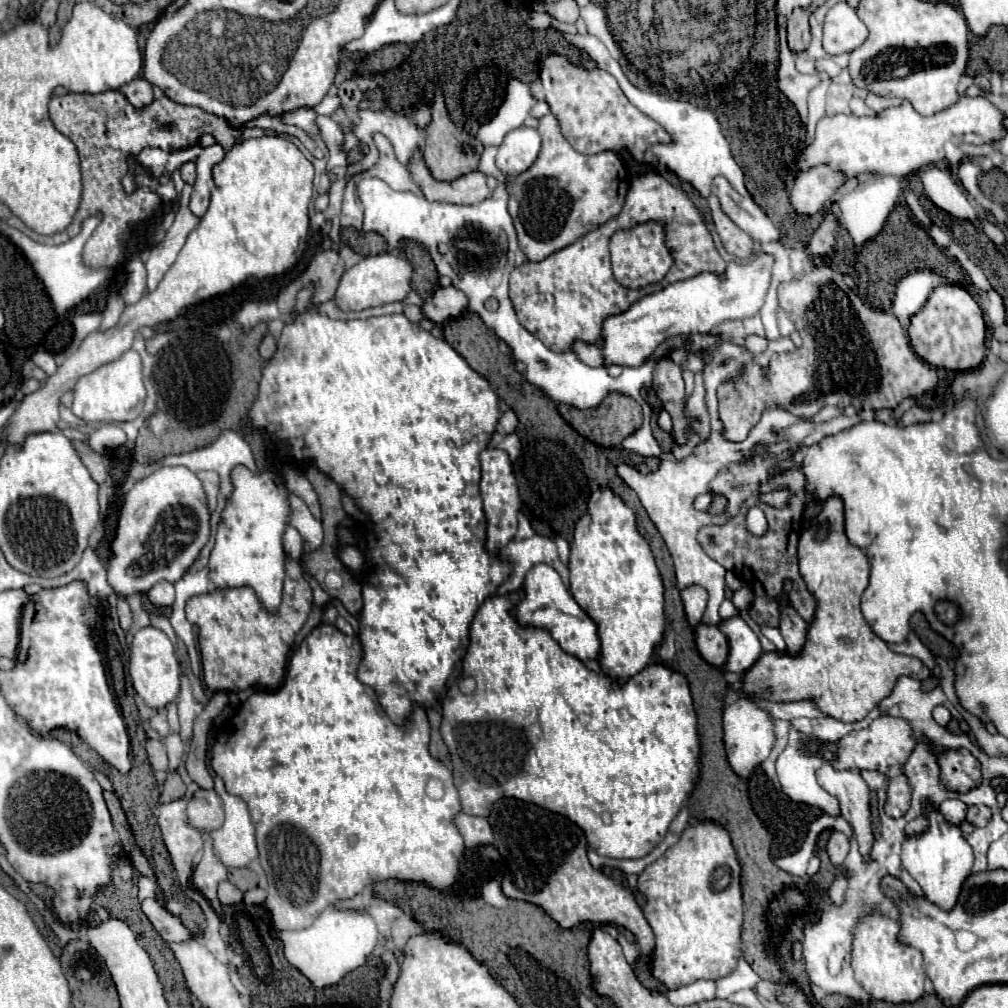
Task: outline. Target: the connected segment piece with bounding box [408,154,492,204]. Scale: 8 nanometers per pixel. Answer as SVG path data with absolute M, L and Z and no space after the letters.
M416 154L408 164L412 180L420 186L424 196L434 202L450 202L450 204L476 204L484 198L492 196L492 190L486 184L486 174L470 172L454 182L438 182L430 176L426 164Z

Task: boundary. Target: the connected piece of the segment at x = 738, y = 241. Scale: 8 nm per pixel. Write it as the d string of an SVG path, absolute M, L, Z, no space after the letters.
M710 194L708 198L708 206L710 206L710 212L712 212L712 220L714 220L714 228L722 240L722 246L726 248L728 254L734 254L736 258L740 260L748 260L752 256L752 248L754 248L754 242L752 238L740 230L720 208L718 204L718 198L714 194Z

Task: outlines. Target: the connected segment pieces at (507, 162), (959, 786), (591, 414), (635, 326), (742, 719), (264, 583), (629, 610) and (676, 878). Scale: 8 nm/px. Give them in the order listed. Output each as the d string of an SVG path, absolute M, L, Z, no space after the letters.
M516 128L504 136L496 154L496 166L506 176L518 176L528 170L540 152L540 136L534 128Z
M942 750L938 762L940 762L940 782L944 782L944 786L948 786L948 790L968 792L968 790L972 790L972 786L980 786L982 770L980 770L978 758L972 752L968 752L968 750Z
M618 392L608 394L602 400L602 404L596 408L580 410L580 408L574 408L568 404L558 404L558 412L578 434L582 434L584 438L588 438L590 442L594 442L598 446L616 446L642 424L642 408L638 406L638 402L634 398L628 398Z
M760 254L754 262L742 266L730 262L726 266L724 276L704 272L694 278L668 284L666 288L640 298L626 312L608 316L602 328L604 336L602 350L606 366L610 364L642 366L650 360L654 350L672 336L708 334L712 326L724 320L748 318L758 314L770 286L772 262L774 262L772 256L768 254Z
M738 698L734 704L726 706L724 710L724 744L726 744L726 756L728 762L732 766L732 770L742 776L748 778L752 774L752 770L768 758L768 754L772 752L772 746L776 742L776 734L774 734L774 720L770 716L768 710L760 708L754 700L750 698Z
M236 466L232 472L234 492L230 504L222 512L222 524L218 526L216 546L210 554L210 580L216 588L250 586L260 598L262 606L274 612L282 598L284 560L282 534L288 526L286 488L272 474L252 474L244 466Z
M598 488L588 502L588 512L576 522L574 540L570 544L570 592L580 608L596 622L602 650L600 666L606 676L628 680L638 674L652 658L654 648L664 632L664 588L656 568L648 540L638 532L638 518L634 510L612 488Z
M696 822L696 824L688 824L684 828L684 834L680 836L680 842L676 842L674 846L670 846L664 856L656 862L652 862L650 866L644 868L644 872L638 876L638 890L640 894L644 894L646 900L646 908L644 908L644 916L648 920L648 924L654 930L656 936L656 950L652 954L652 974L656 980L660 980L662 984L666 984L670 990L692 984L696 980L702 978L710 978L710 980L718 980L726 974L730 974L736 966L736 960L740 958L740 926L742 926L742 892L740 892L740 864L734 852L734 846L730 842L730 834L718 824L718 822Z

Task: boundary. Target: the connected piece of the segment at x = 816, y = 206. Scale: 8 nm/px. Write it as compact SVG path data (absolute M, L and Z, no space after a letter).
M814 166L812 170L800 172L792 188L792 206L798 214L816 214L824 208L830 196L844 186L848 178L832 170L830 166Z

